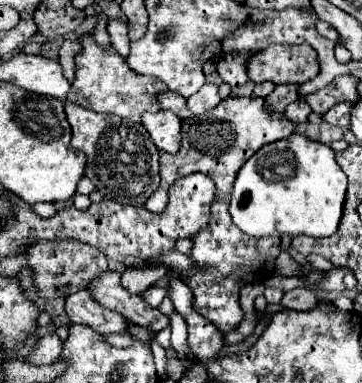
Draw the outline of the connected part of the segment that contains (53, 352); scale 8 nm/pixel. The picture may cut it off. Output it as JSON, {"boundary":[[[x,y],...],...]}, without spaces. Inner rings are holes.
{"boundary":[[[45,334],[39,338],[39,342],[35,344],[35,350],[31,354],[27,354],[27,362],[41,366],[41,364],[53,364],[61,354],[61,340],[57,334]]]}

